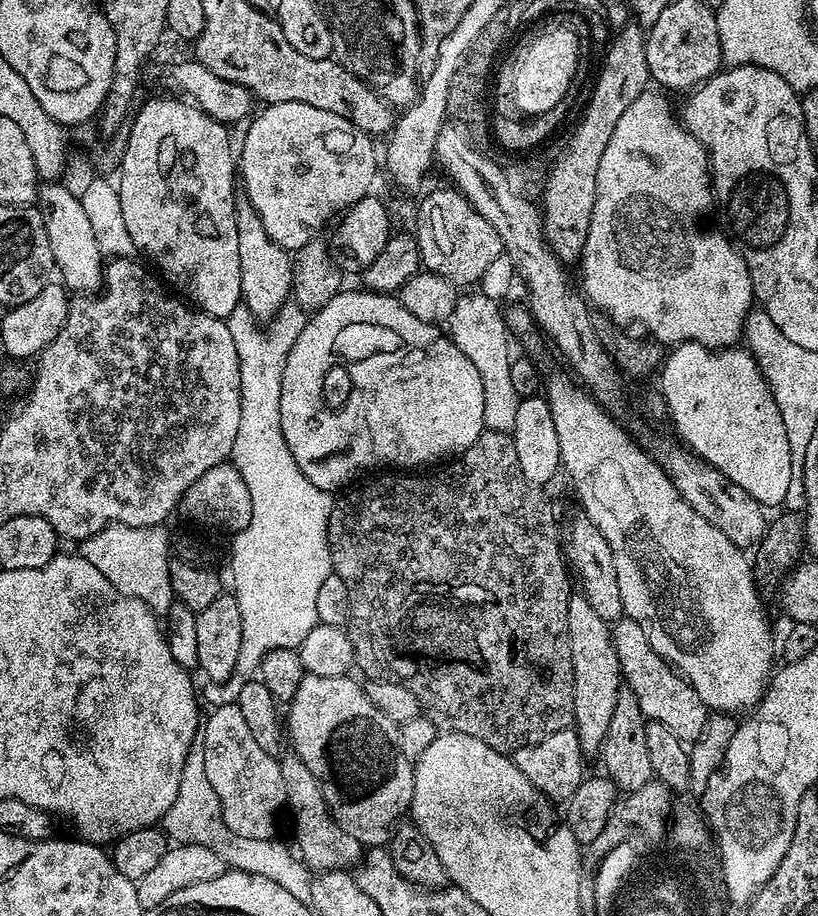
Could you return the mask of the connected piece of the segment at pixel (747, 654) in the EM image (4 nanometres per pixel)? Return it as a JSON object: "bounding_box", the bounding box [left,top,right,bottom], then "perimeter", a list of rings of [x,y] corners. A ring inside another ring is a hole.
{"bounding_box":[546,376,778,714],"perimeter":[[[556,376],[552,381],[547,381],[546,399],[550,406],[550,416],[554,418],[554,430],[558,433],[558,450],[560,451],[560,462],[563,471],[568,471],[568,476],[572,479],[572,484],[576,487],[576,496],[580,499],[583,515],[590,518],[590,522],[594,522],[594,526],[598,526],[598,530],[602,530],[602,538],[606,538],[606,542],[610,542],[610,550],[614,554],[614,566],[618,570],[618,590],[622,590],[622,606],[624,607],[624,616],[629,620],[638,622],[638,626],[642,626],[642,630],[646,630],[646,638],[650,638],[650,646],[654,646],[654,650],[668,664],[672,665],[681,676],[687,680],[689,686],[698,694],[698,698],[702,698],[702,702],[709,710],[715,710],[720,714],[735,713],[735,708],[755,709],[760,703],[761,697],[764,695],[764,689],[768,687],[768,681],[774,672],[774,663],[772,664],[772,655],[777,655],[778,648],[772,645],[772,628],[768,625],[768,612],[764,609],[764,604],[760,601],[760,596],[756,593],[758,583],[752,576],[752,565],[749,557],[745,555],[742,549],[734,542],[730,542],[730,538],[726,538],[726,534],[722,534],[722,530],[718,530],[718,526],[710,526],[710,522],[706,522],[706,518],[702,518],[702,514],[698,514],[680,497],[676,487],[672,485],[664,471],[660,469],[659,464],[652,459],[647,451],[644,452],[607,416],[605,409],[592,399],[591,395],[585,394],[583,391],[575,392],[562,377]]]}

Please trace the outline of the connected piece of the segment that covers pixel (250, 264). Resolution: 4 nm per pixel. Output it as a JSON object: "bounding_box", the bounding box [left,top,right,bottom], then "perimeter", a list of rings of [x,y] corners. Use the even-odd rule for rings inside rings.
{"bounding_box":[236,199,292,322],"perimeter":[[[237,199],[236,221],[238,222],[238,262],[242,304],[252,311],[253,316],[266,322],[275,317],[289,299],[292,288],[290,252],[289,249],[278,246],[272,241],[264,225],[264,219],[253,210],[247,199]]]}

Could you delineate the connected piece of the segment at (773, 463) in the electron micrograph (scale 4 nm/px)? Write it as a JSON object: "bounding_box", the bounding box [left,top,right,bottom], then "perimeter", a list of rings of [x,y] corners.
{"bounding_box":[658,344,788,506],"perimeter":[[[678,344],[663,357],[658,392],[664,396],[670,420],[680,431],[679,439],[700,459],[712,464],[730,482],[742,486],[750,498],[762,506],[783,505],[788,489],[788,439],[782,414],[772,400],[772,392],[760,373],[751,352],[740,346],[710,350],[701,344]]]}

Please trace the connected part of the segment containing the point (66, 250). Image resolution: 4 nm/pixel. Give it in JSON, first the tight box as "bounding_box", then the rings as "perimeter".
{"bounding_box":[38,182,106,294],"perimeter":[[[44,182],[38,189],[38,204],[46,222],[46,238],[50,238],[50,250],[55,271],[59,279],[72,294],[99,293],[104,282],[106,256],[100,251],[94,238],[93,227],[82,208],[76,192],[72,193],[61,182]]]}

